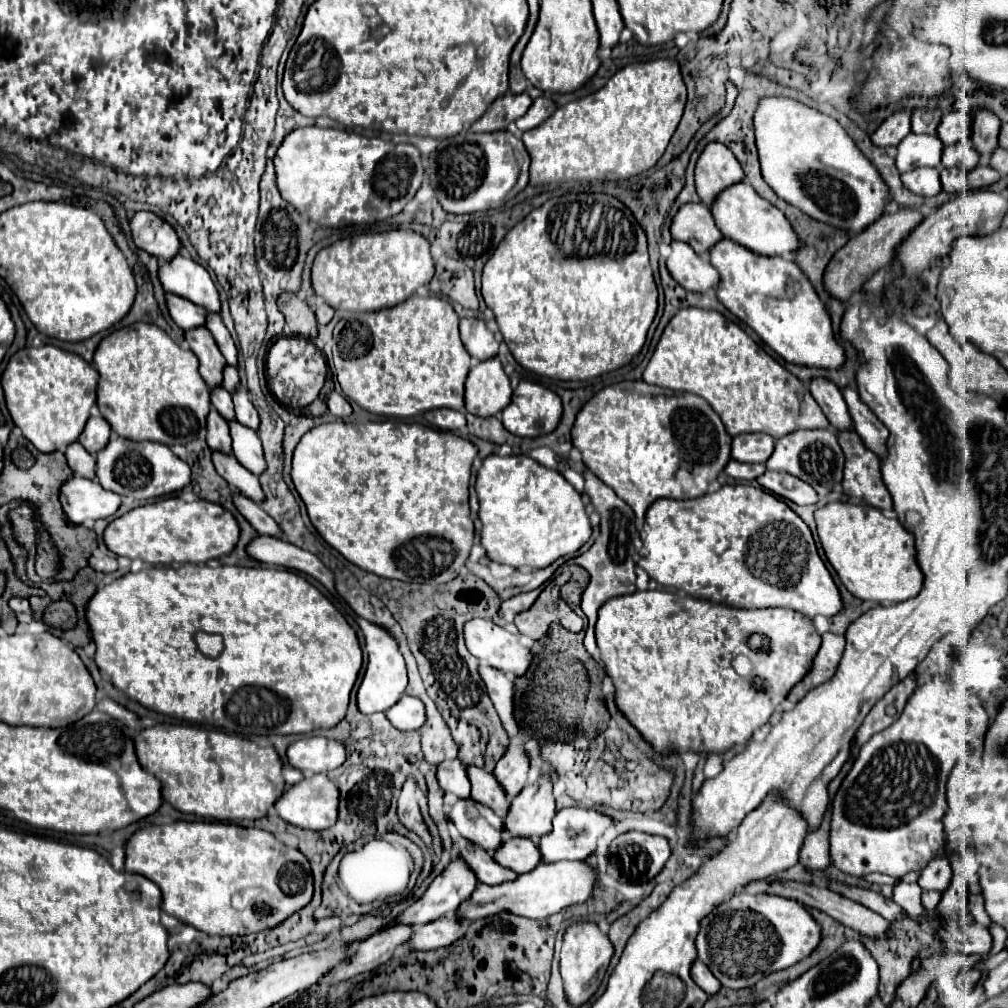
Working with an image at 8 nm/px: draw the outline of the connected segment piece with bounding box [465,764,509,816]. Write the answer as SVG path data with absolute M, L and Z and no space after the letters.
M467 764L465 768L469 774L469 782L471 782L471 798L475 802L489 806L491 810L495 810L495 814L505 816L507 808L509 808L509 800L507 800L503 788L497 784L495 776L473 764Z

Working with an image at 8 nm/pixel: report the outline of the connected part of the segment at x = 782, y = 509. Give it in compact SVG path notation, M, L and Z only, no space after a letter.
M733 484L733 486L721 486L717 492L711 494L703 494L699 498L691 498L691 500L669 500L669 498L661 498L657 502L653 502L653 506L649 506L647 516L645 516L645 526L641 530L641 540L643 546L637 552L637 566L641 566L649 578L653 578L655 582L659 582L665 588L675 588L675 590L683 590L689 596L695 598L703 598L709 602L717 602L717 604L727 604L733 608L789 608L795 612L801 612L805 618L813 620L817 614L831 618L835 614L839 614L843 610L843 600L841 594L827 570L827 566L823 564L823 560L817 554L817 546L815 540L811 536L809 526L781 500L777 500L773 494L761 490L761 488L753 488L753 486L745 486L745 484Z

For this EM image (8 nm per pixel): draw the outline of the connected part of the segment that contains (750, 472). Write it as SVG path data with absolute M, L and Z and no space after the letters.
M731 460L725 468L725 474L735 480L755 480L765 472L765 464L743 464L737 460Z

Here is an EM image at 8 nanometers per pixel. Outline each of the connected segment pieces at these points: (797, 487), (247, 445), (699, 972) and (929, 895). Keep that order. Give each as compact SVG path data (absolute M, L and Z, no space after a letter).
M767 470L761 478L757 478L757 482L765 490L769 490L781 498L787 498L795 504L815 504L819 500L817 494L813 494L813 490L809 486L805 486L805 482L801 482L799 478L793 478L791 474Z
M237 420L229 422L229 428L233 438L233 454L237 456L237 460L253 474L261 474L265 470L265 458L257 432L249 430L247 426L241 426Z
M695 962L693 964L693 968L691 968L691 978L695 980L695 984L703 990L703 992L707 992L709 996L713 996L713 994L717 994L719 990L721 990L721 982L709 972L709 968L705 968L703 966L703 962Z
M929 891L922 892L921 894L921 903L924 908L927 910L933 910L936 908L937 904L941 900L942 892Z

